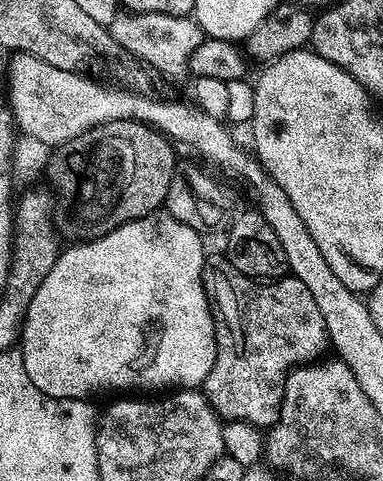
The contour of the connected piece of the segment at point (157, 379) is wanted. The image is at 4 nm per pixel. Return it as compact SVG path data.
M158 210L143 218L128 220L123 226L111 230L111 234L103 234L94 240L74 243L66 252L64 249L58 255L55 266L51 266L51 274L47 274L47 278L43 278L43 282L39 282L39 290L35 290L35 298L31 298L31 306L27 306L25 324L21 327L19 341L27 378L31 378L31 382L35 382L35 386L39 386L39 390L43 390L43 394L54 396L60 400L89 400L96 392L157 394L162 390L200 389L205 383L207 374L211 374L211 366L215 366L215 354L217 353L213 309L210 297L205 291L205 284L201 280L201 271L207 255L201 235L202 233L198 229L176 220L172 212Z

